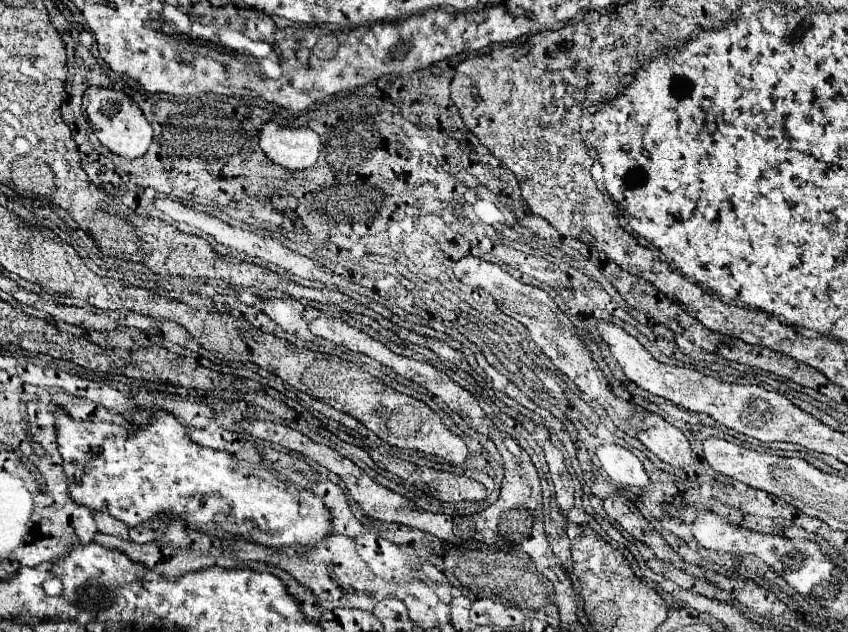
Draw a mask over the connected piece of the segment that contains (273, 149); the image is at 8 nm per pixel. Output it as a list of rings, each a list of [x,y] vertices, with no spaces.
[[[274,122],[264,124],[258,144],[274,164],[288,170],[314,166],[320,152],[320,136],[310,128],[286,128]]]

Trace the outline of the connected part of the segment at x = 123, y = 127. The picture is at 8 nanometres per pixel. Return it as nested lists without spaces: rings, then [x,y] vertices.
[[[98,86],[88,88],[82,98],[82,114],[88,118],[94,136],[110,152],[124,156],[124,158],[130,158],[130,160],[146,154],[146,150],[152,142],[152,126],[148,124],[148,120],[140,112],[140,108],[120,90],[98,88]]]

